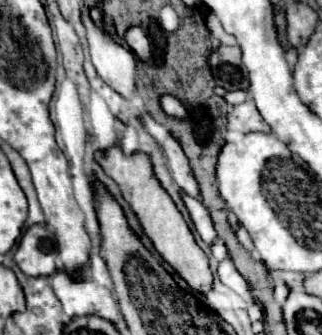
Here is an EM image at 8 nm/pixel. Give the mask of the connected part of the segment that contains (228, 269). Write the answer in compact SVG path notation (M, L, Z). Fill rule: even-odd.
M225 259L225 261L221 261L219 263L219 269L217 269L217 273L219 273L219 279L227 285L227 287L231 287L235 293L247 293L249 291L249 285L247 285L247 281L241 277L241 273L235 269L235 265L233 265L233 261L229 261L229 259Z

